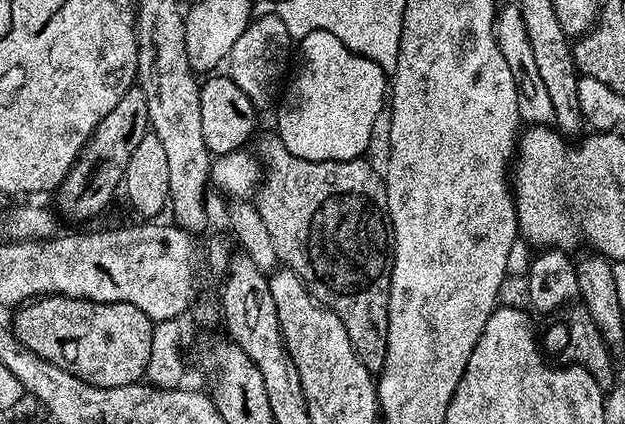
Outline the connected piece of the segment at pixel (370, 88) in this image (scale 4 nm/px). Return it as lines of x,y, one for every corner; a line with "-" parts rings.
313,31
301,36
302,64
298,67
298,76
291,78
288,90
281,100
282,112
278,115
276,134
282,138
288,153
304,161
348,161
365,156
366,146
374,135
374,122
378,114
383,114
388,99
388,75
371,59
349,51
336,37
327,31

